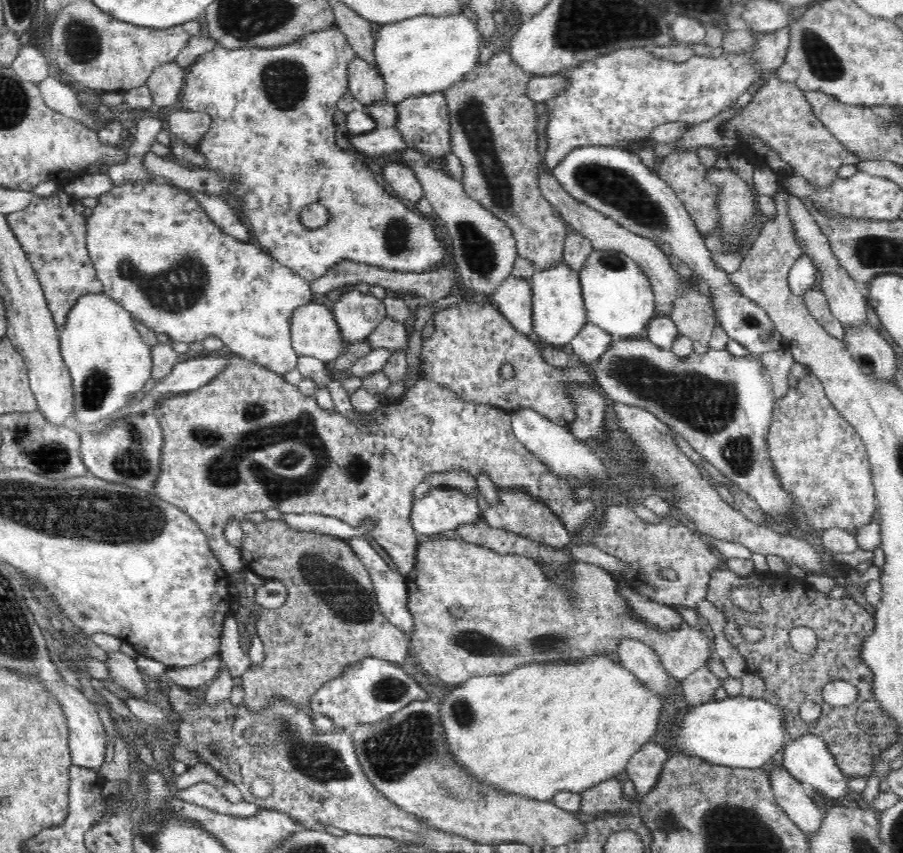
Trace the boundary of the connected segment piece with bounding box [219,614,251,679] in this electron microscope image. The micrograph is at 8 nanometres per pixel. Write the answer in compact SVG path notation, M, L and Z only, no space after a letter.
M228 614L224 619L219 653L224 668L228 670L232 678L238 679L249 670L251 665L249 655L244 653L244 650L240 647L238 626L232 614Z

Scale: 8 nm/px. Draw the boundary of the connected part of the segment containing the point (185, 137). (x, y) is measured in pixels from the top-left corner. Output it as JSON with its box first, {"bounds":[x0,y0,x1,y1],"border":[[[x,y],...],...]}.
{"bounds":[168,110,211,150],"border":[[[178,110],[170,113],[168,117],[168,131],[176,136],[177,140],[186,143],[196,150],[200,148],[202,138],[211,129],[211,116],[203,112],[192,112],[190,110]]]}

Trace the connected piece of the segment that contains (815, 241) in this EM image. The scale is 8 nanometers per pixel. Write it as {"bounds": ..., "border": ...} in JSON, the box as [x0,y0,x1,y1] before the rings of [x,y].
{"bounds":[786,192,867,329],"border":[[[788,192],[786,201],[788,201],[788,217],[790,217],[790,222],[792,222],[794,231],[796,231],[796,237],[800,237],[803,254],[810,257],[816,270],[820,271],[821,290],[827,299],[832,315],[834,314],[834,317],[838,318],[846,329],[864,327],[867,324],[867,301],[863,289],[840,266],[838,259],[830,248],[828,237],[820,230],[815,218],[806,210],[801,199]]]}

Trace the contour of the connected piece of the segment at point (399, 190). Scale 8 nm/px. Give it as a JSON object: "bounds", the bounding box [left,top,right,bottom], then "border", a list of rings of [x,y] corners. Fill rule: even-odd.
{"bounds":[378,162,425,204],"border":[[[386,162],[381,166],[381,174],[378,177],[397,198],[408,204],[413,204],[425,196],[414,170],[402,162]]]}

